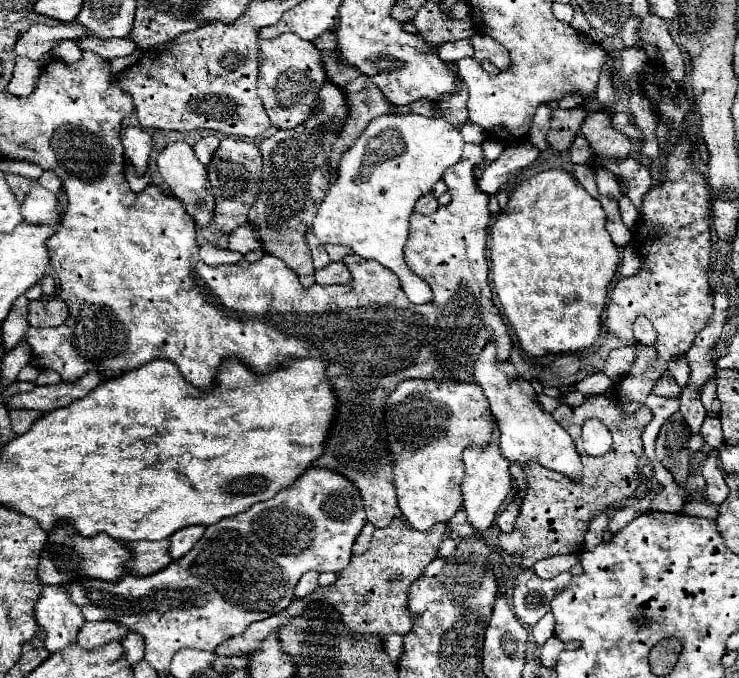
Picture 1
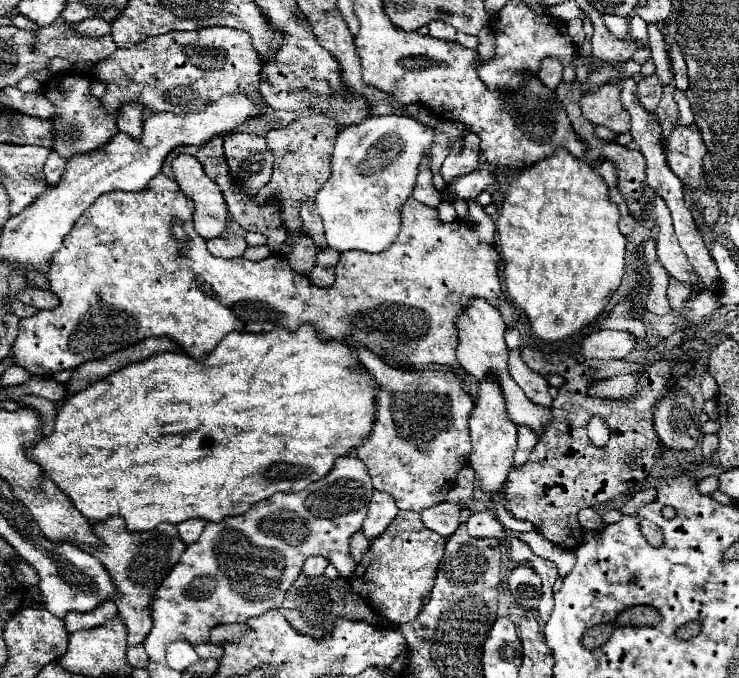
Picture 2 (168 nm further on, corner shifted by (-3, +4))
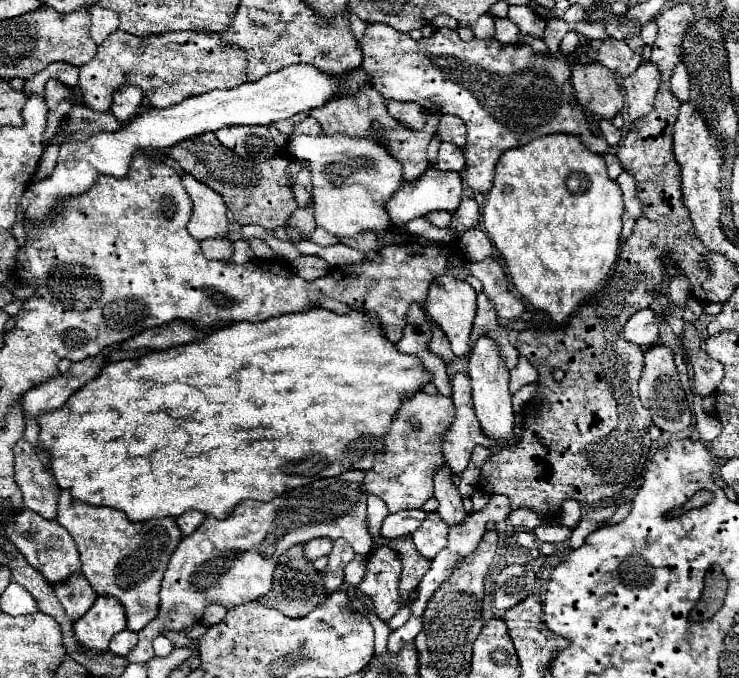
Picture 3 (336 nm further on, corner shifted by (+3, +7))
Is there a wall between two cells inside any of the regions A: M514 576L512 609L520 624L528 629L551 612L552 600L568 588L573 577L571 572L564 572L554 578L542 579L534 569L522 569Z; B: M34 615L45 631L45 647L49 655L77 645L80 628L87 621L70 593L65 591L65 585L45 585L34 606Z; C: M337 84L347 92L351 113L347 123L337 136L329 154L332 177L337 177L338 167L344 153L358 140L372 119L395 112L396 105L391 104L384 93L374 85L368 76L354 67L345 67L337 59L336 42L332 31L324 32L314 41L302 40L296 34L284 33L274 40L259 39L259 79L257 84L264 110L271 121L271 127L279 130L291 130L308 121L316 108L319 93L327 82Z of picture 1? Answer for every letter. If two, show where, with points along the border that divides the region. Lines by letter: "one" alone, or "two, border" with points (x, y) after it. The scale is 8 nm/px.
A: one
B: one
C: two, border (313, 41), (322, 55), (328, 81)

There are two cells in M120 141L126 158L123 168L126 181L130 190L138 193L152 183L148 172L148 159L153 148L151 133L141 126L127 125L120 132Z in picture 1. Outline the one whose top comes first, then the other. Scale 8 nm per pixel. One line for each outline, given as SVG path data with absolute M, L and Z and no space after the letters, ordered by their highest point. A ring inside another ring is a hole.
M127 125L120 132L120 141L124 146L127 163L133 166L139 177L148 173L150 153L153 148L151 133L141 126Z
M125 162L123 170L125 171L126 181L128 182L130 190L132 190L133 193L138 193L144 190L144 188L152 183L149 172L144 174L144 176L139 177L137 174L135 174L135 169L133 166L127 162Z

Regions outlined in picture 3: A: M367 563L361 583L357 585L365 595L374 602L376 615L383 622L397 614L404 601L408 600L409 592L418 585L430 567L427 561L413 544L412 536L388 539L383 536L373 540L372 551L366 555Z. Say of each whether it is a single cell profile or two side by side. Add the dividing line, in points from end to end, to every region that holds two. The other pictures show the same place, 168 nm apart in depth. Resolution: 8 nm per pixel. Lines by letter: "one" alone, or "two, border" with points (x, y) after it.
A: two, border (372, 549), (386, 544), (400, 557), (398, 592), (402, 603)

